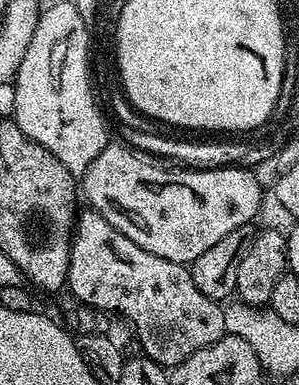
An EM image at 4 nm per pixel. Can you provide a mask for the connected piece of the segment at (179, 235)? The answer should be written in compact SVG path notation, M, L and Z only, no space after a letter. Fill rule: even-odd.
M108 142L105 149L101 149L101 153L91 162L90 167L83 172L81 176L81 195L88 199L90 210L101 213L101 217L105 221L109 221L109 225L113 225L113 229L117 229L117 233L125 233L125 237L129 237L129 241L133 241L133 245L141 245L141 249L145 249L145 253L153 253L157 257L165 257L165 261L173 261L174 263L182 263L184 265L191 264L197 257L201 257L201 253L205 253L205 249L209 249L213 245L217 245L217 241L221 241L221 237L229 237L229 233L233 233L238 227L246 227L252 221L251 218L259 211L259 206L263 203L263 187L259 184L259 179L255 176L254 170L246 167L228 167L220 165L212 171L166 171L163 167L158 167L158 162L148 161L138 150L124 145L122 142Z

